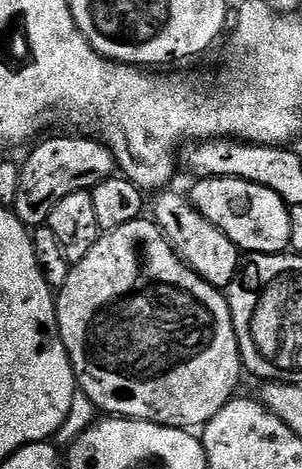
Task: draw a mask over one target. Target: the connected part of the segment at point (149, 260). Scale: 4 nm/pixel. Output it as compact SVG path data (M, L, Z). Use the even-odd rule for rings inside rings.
M141 216L129 224L121 224L121 228L100 233L97 244L93 244L93 249L89 251L89 256L72 265L65 284L57 292L55 311L59 335L73 364L75 385L94 404L96 411L104 415L156 422L158 426L202 428L213 420L213 416L217 416L217 412L221 412L221 408L225 408L227 402L236 397L238 390L235 389L239 386L239 377L244 377L245 371L243 358L239 355L239 341L233 328L227 295L222 289L210 286L200 274L193 272L167 243L167 238L154 221L147 219L146 222L146 217Z

